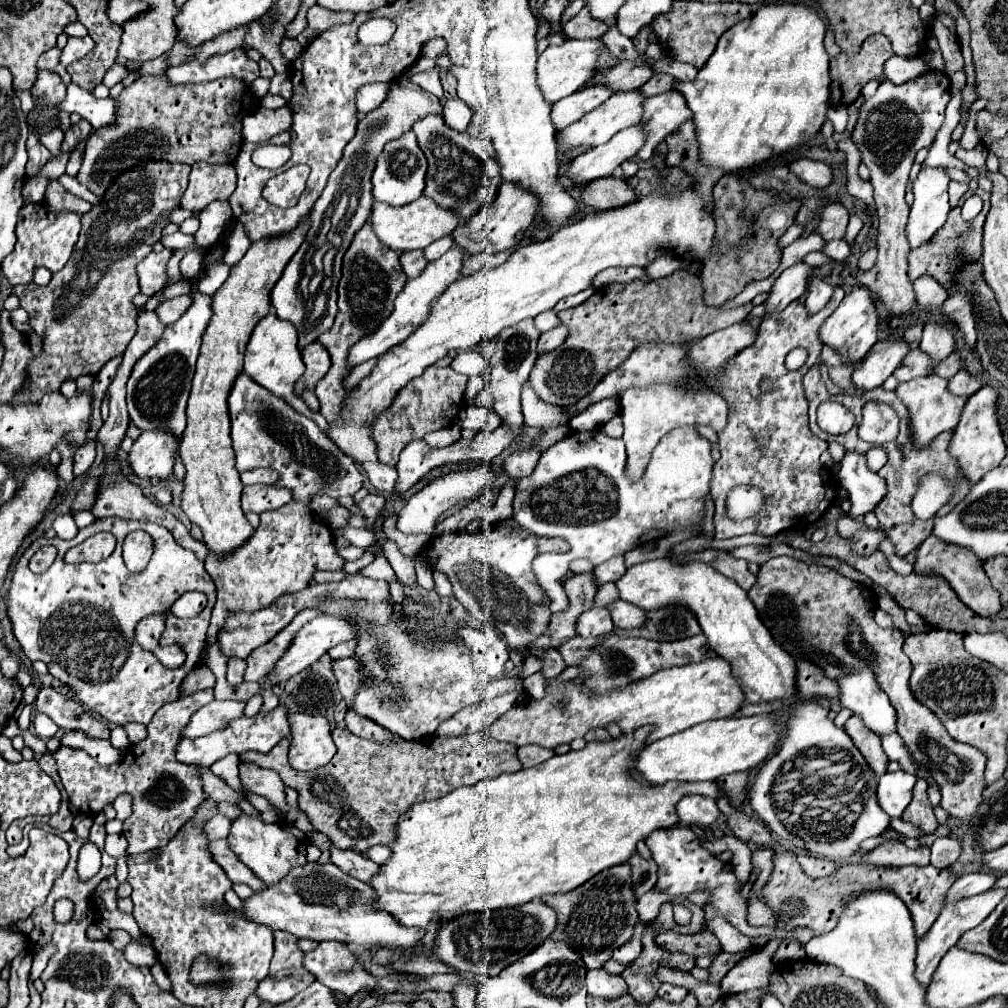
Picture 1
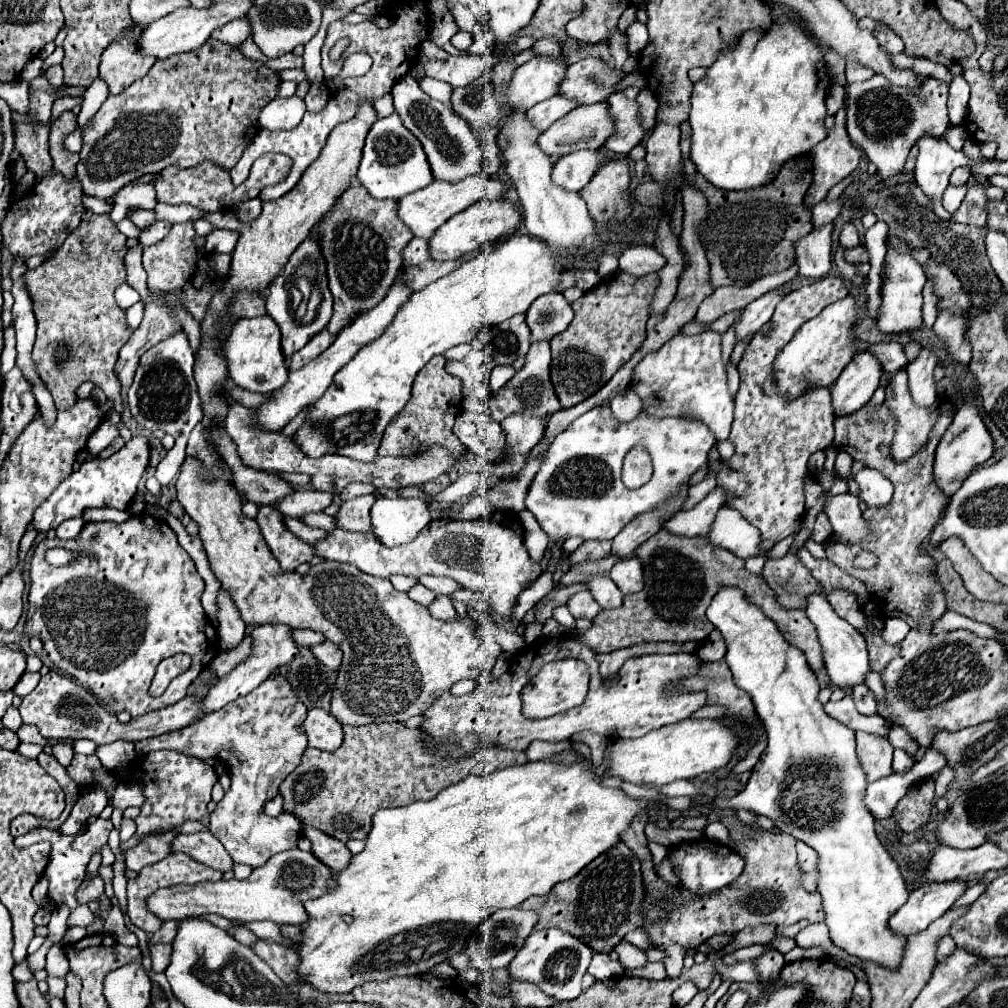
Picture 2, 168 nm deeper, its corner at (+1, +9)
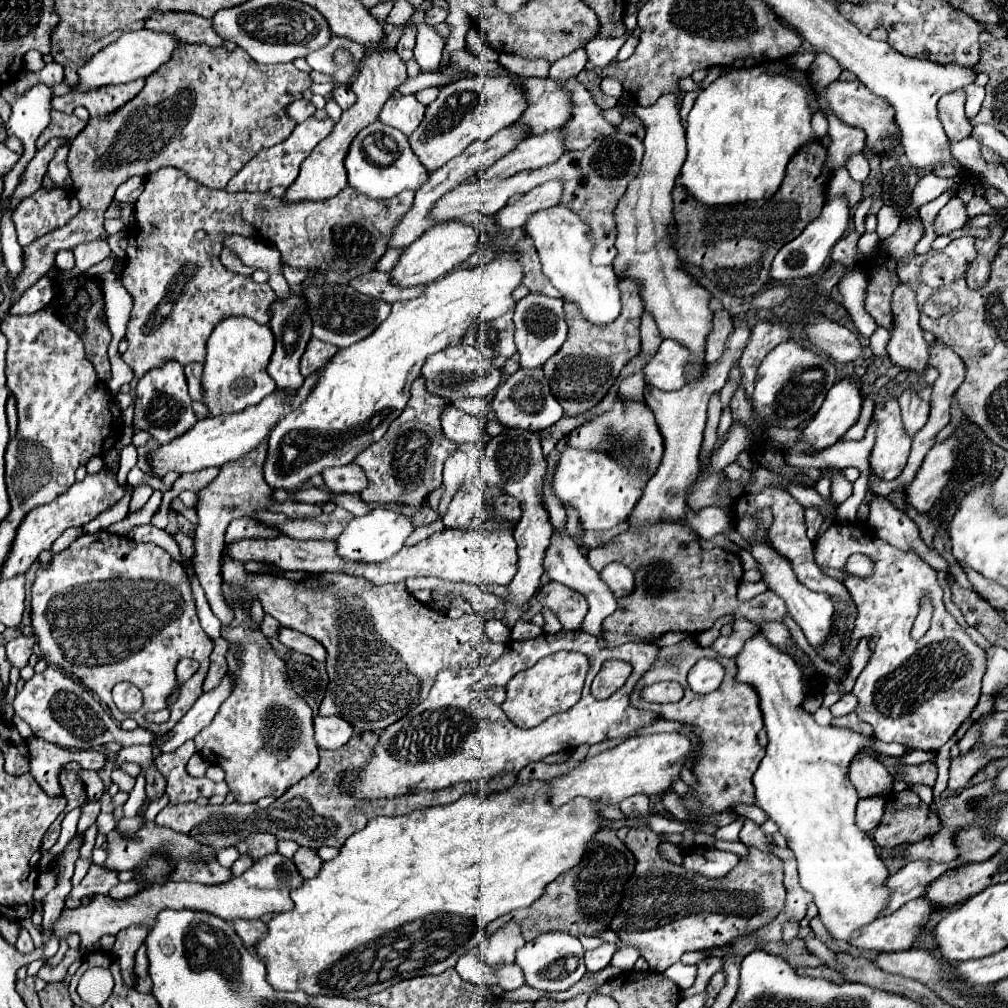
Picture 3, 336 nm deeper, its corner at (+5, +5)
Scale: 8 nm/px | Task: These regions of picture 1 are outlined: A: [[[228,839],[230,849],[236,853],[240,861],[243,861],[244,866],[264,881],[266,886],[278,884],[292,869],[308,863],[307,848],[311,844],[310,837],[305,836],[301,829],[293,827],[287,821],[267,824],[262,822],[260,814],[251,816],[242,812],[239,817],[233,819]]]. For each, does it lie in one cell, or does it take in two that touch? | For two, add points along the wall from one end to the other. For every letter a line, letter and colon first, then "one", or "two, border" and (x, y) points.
A: one

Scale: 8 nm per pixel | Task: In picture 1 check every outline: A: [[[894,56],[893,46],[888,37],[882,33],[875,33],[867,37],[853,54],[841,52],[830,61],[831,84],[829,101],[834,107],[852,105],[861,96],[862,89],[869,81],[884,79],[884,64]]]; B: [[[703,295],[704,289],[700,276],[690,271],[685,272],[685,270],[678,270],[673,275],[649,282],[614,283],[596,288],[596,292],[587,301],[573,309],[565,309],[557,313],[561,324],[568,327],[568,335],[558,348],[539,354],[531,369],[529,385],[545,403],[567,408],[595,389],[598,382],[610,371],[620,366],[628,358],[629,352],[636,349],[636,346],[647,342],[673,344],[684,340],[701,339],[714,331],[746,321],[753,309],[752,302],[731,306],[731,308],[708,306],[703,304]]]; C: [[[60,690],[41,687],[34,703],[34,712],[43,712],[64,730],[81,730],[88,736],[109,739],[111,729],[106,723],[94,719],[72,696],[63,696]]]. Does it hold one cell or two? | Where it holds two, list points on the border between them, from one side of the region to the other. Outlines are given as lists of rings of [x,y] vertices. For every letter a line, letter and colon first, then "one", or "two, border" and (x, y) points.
A: one
B: one
C: one

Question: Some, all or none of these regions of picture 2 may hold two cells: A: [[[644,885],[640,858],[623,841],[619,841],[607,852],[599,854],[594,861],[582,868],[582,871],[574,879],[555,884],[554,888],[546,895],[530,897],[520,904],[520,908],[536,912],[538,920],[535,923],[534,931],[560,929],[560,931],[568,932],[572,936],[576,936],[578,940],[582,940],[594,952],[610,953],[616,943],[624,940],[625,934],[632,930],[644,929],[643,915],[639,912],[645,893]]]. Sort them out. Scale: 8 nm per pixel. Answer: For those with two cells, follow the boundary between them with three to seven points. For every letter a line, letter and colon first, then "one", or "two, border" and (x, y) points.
A: one

